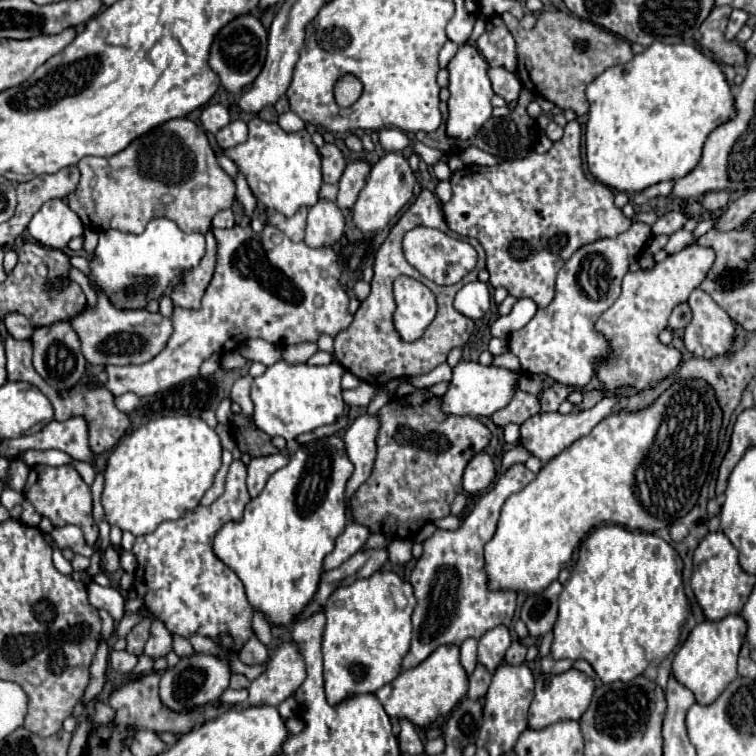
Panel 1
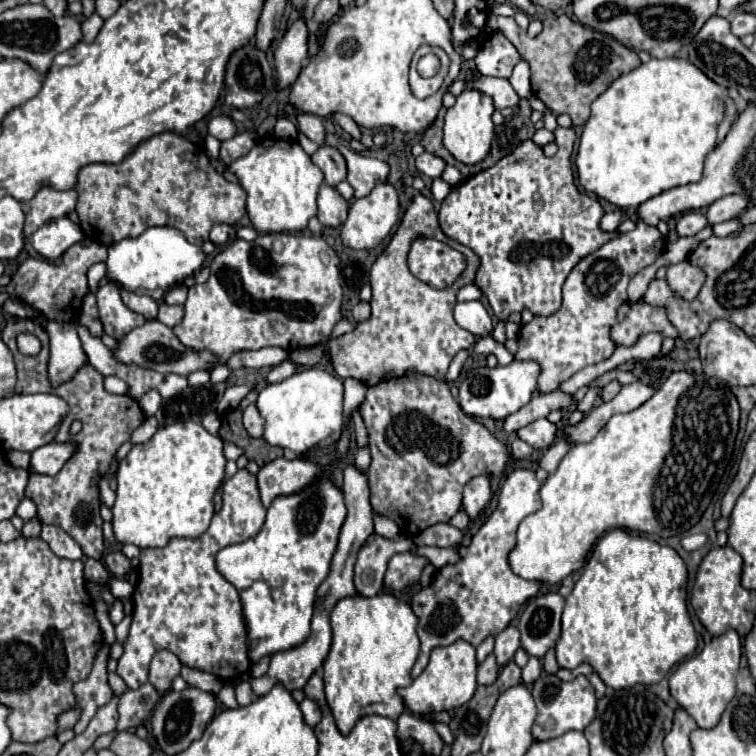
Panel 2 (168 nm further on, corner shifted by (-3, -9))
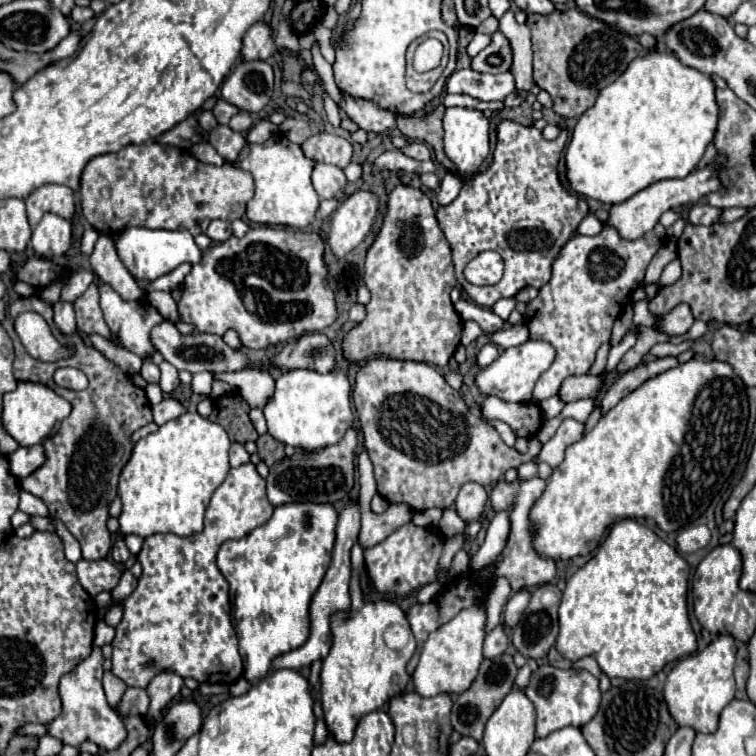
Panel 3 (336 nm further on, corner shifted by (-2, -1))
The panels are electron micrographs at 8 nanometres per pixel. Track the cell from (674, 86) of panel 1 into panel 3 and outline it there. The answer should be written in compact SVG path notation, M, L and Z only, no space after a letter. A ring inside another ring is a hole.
M649 52L635 58L627 70L609 86L605 86L595 104L579 118L571 144L567 146L567 178L577 194L595 198L607 204L619 204L665 178L685 178L695 170L707 144L715 136L719 106L715 100L713 80L685 66L673 52Z

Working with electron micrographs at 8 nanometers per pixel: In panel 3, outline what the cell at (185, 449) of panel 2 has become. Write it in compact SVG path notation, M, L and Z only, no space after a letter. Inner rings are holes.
M185 412L183 416L169 420L157 432L141 438L133 446L133 454L121 470L119 476L119 496L121 496L121 514L119 524L123 534L135 534L141 538L153 534L175 534L175 536L193 536L203 530L203 516L209 506L211 494L215 488L225 480L229 472L229 438L227 432L207 418L199 416L197 412Z

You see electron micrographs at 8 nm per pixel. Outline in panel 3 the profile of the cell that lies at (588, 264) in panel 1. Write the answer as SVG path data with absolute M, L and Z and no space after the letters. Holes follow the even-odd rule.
M657 224L651 232L643 234L637 240L625 240L619 236L619 232L613 226L605 226L597 236L575 236L575 240L571 240L571 244L567 244L567 248L563 248L563 252L559 254L559 260L555 260L553 264L553 278L549 280L547 286L543 286L537 294L535 300L531 300L527 304L527 312L525 312L525 324L529 328L529 338L531 340L545 340L555 348L555 362L551 364L549 370L545 370L533 390L533 398L537 400L545 400L557 394L559 384L575 374L585 374L587 368L593 364L595 360L595 352L599 350L601 344L605 344L611 336L611 328L613 322L617 320L617 316L623 312L625 304L629 302L629 296L635 288L635 284L639 284L643 280L645 268L651 262L653 254L659 250L659 246L663 244L665 234L657 232L661 226Z

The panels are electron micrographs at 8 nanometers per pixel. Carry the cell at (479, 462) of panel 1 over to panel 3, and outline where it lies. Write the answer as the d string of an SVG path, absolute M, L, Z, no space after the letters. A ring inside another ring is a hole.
M467 482L459 490L459 496L455 500L457 512L465 522L473 522L483 514L483 508L487 504L487 492L477 482Z

